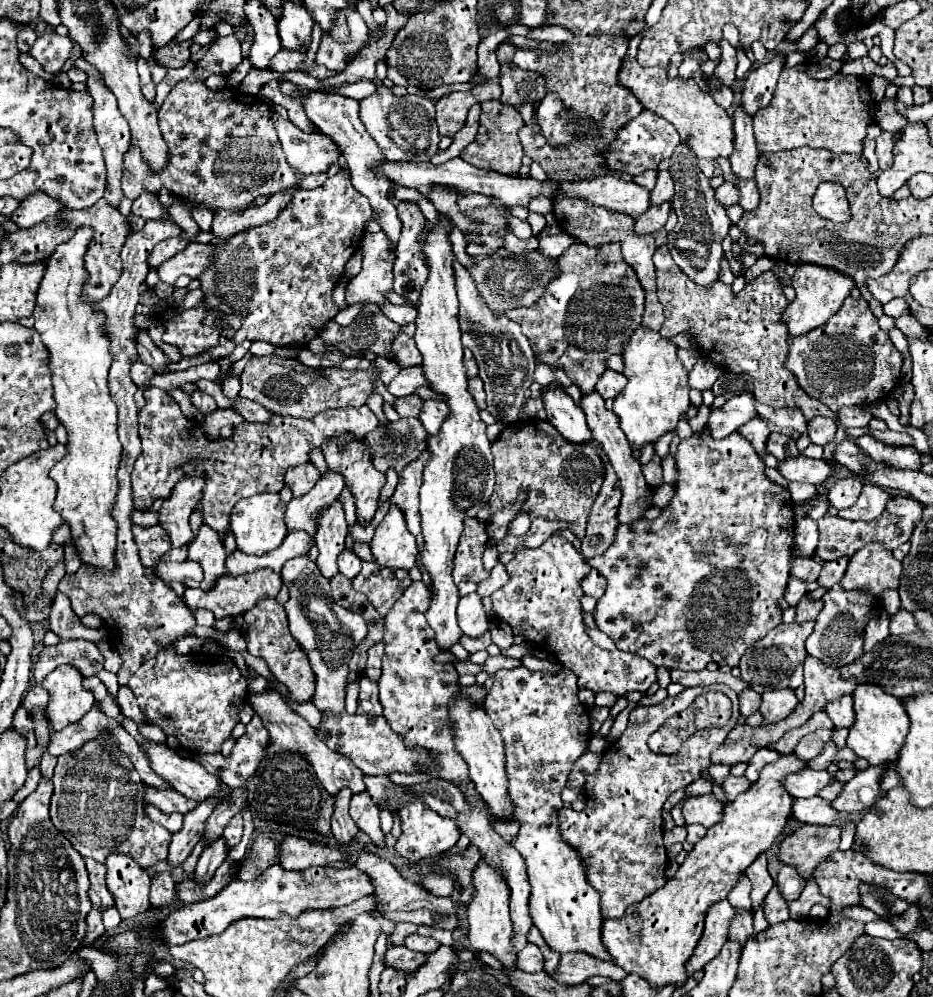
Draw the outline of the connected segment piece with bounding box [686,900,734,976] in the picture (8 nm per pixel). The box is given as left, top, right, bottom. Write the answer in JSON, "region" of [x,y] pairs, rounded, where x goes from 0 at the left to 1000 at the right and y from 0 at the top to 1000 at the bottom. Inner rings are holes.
{"region":[[[780,903],[767,905],[767,909],[761,909],[757,917],[755,937],[735,965],[737,979],[742,979],[742,975],[746,973],[752,973],[757,965],[761,965],[772,955],[772,949],[780,943],[780,925],[785,919],[787,919],[787,911]]]}

